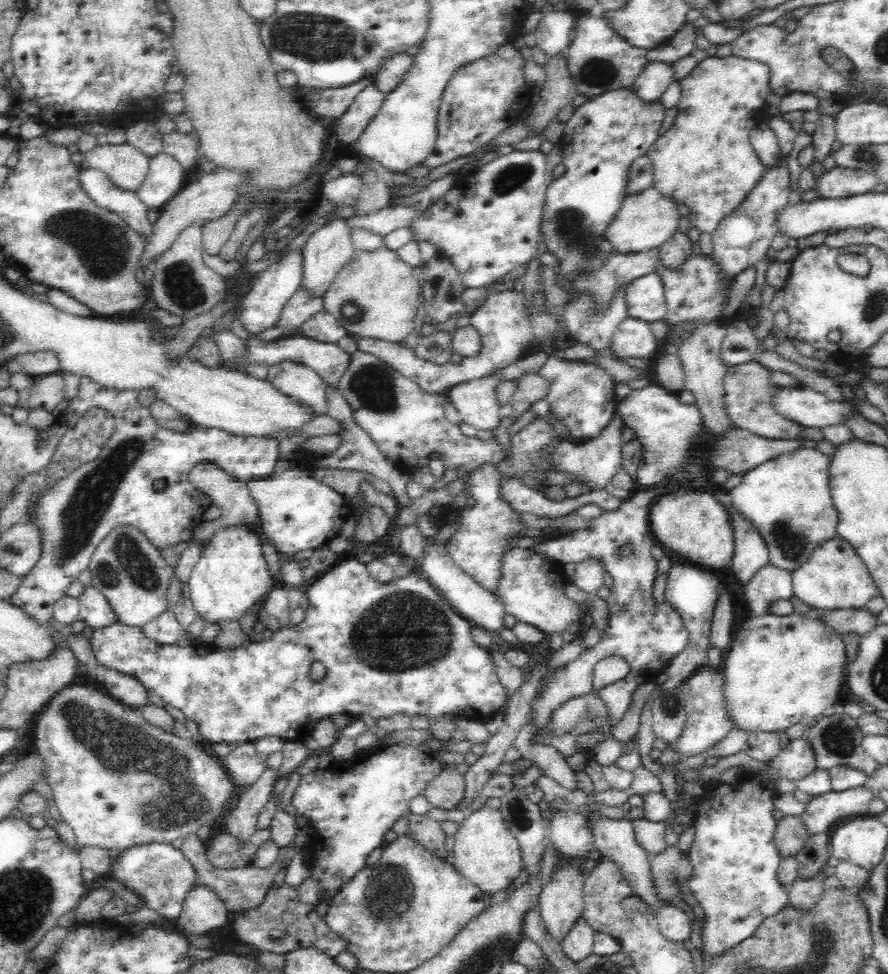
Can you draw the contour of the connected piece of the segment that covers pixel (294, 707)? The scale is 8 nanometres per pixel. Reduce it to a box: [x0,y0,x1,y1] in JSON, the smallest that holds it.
[89,558,506,745]

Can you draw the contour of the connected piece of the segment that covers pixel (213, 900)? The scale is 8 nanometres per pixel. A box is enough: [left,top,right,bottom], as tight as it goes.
[176,883,229,934]

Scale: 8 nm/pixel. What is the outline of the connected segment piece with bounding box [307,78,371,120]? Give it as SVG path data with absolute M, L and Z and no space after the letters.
M364 78L356 83L347 84L338 88L320 89L319 98L312 108L307 111L312 117L338 120L348 111L356 96L368 86L371 79Z

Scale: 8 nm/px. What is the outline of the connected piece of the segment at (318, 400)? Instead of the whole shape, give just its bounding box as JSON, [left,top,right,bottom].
[266,361,327,415]

